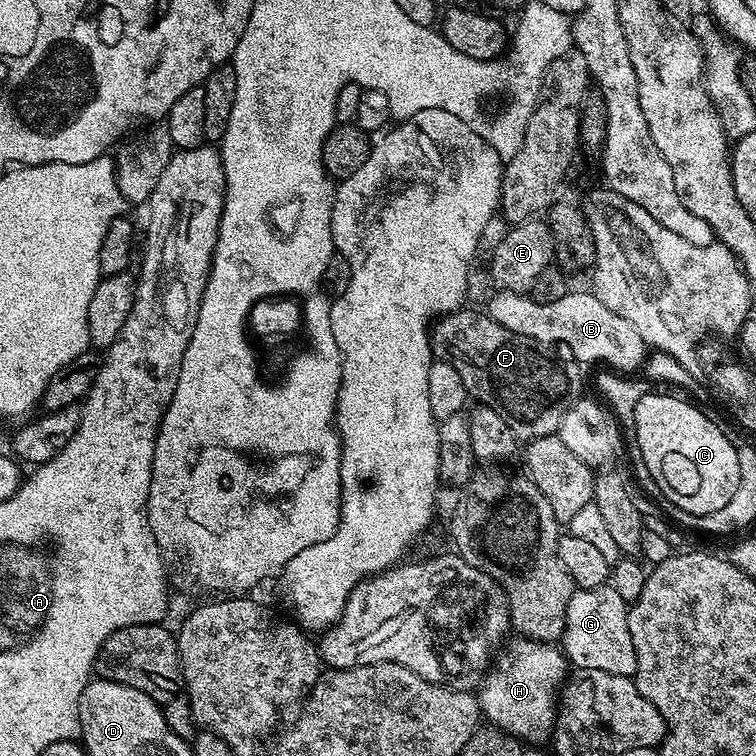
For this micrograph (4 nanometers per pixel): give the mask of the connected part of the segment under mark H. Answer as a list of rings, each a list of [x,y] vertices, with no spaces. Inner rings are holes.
[[[516,638],[504,660],[493,663],[484,673],[478,689],[483,719],[493,728],[508,732],[525,745],[549,739],[556,723],[558,689],[566,679],[566,657],[548,642]]]

